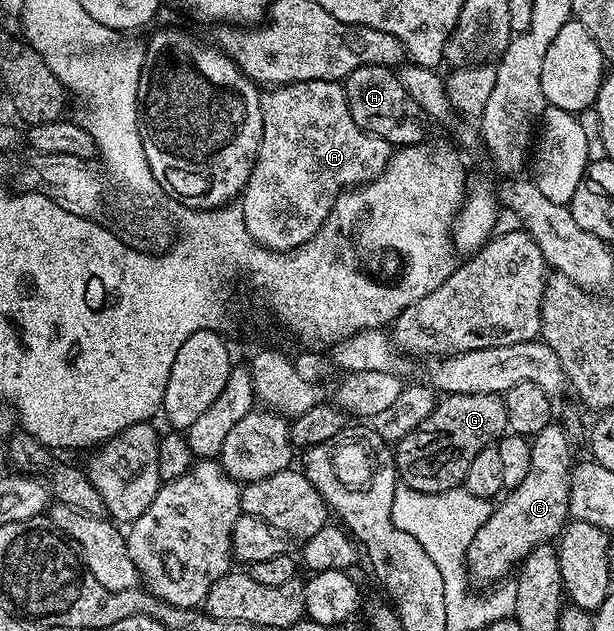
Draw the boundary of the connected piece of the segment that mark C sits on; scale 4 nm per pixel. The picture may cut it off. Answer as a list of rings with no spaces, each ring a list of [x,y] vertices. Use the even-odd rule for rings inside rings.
[[[551,423],[535,434],[531,444],[531,467],[523,483],[496,502],[487,523],[471,539],[465,563],[474,582],[497,581],[504,573],[512,574],[531,550],[552,542],[570,520],[569,475],[575,464],[574,442],[560,424]]]

